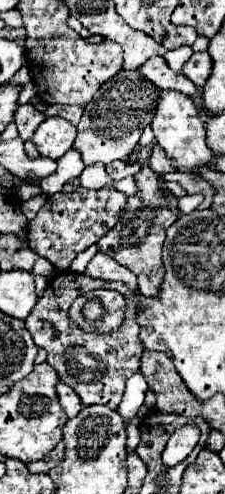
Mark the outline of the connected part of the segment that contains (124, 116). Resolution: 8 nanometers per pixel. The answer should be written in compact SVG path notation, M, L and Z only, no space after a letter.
M121 69L115 79L109 79L103 83L89 105L85 105L85 113L81 117L81 123L77 125L77 139L75 147L81 151L83 163L113 163L117 159L125 161L131 151L135 149L143 129L153 121L157 103L161 97L161 89L141 77L139 69L127 71Z

